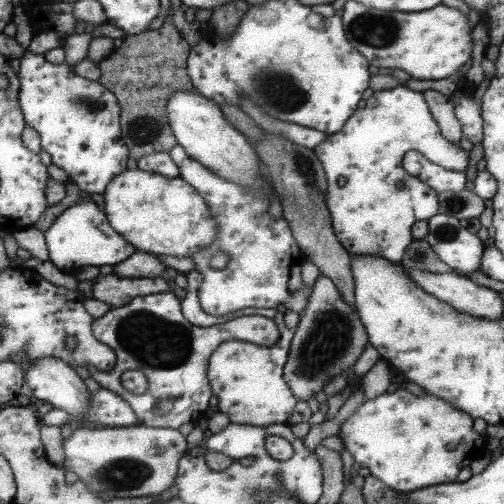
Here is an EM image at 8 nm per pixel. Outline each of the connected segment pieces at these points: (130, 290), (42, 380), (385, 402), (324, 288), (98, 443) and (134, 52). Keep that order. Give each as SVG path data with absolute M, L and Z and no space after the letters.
M113 274L93 280L93 298L111 306L111 310L127 306L135 298L167 292L163 278L115 278Z
M43 356L31 360L27 370L27 386L43 402L51 402L53 408L63 408L69 414L85 412L89 408L91 394L77 378L73 366L57 356Z
M405 388L365 400L357 408L357 412L353 412L353 416L349 416L341 424L337 438L343 442L345 450L355 458L355 462L361 464L361 468L367 468L373 478L381 480L381 484L395 490L397 494L421 490L427 486L453 484L461 468L469 468L473 460L483 456L487 442L487 436L483 438L483 434L473 432L473 418L465 414L461 408L455 408L453 404L435 398L433 394L413 396Z
M319 276L311 288L309 302L299 314L297 334L293 334L289 360L283 368L283 378L297 400L309 400L317 390L323 390L329 380L341 376L345 368L353 366L369 342L359 314L341 298L333 280Z
M127 426L127 428L73 428L73 436L63 442L65 446L65 468L71 468L77 476L77 482L85 484L89 492L103 494L113 500L141 498L141 496L159 496L167 494L177 482L177 462L185 452L185 438L171 428L147 428L147 426Z
M171 12L165 24L157 30L145 30L123 38L121 46L111 52L109 58L99 62L99 84L117 96L121 106L121 138L129 148L133 160L141 160L147 154L169 152L177 146L177 138L169 126L165 102L173 92L195 92L193 82L187 74L191 46L171 26Z

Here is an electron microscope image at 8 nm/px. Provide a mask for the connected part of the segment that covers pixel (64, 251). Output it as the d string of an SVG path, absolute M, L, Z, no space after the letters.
M91 196L79 198L71 208L63 210L63 214L47 230L47 246L51 252L53 266L57 266L61 272L67 274L75 274L85 266L113 268L121 262L127 262L133 254L137 254L137 248L133 248L133 244L129 244L123 236L119 236L117 232L113 232L113 228L109 228L105 212L97 208Z

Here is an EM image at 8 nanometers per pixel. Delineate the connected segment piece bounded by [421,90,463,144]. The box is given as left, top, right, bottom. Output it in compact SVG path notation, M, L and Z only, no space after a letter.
M425 90L421 94L425 96L425 102L427 102L427 106L429 106L433 118L435 118L439 130L441 130L441 134L449 142L457 144L463 134L461 134L461 124L457 122L455 114L453 114L453 108L455 108L453 100L443 96L441 92L435 92L435 90Z

